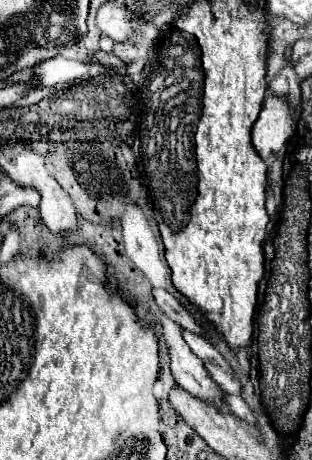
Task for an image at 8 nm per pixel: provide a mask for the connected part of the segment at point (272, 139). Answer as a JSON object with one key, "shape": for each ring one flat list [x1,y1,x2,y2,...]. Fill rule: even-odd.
{"shape":[[278,97,266,99,252,129,252,145,266,165,270,165,272,157,284,147,284,143,292,135,292,125,294,117,288,103]]}

